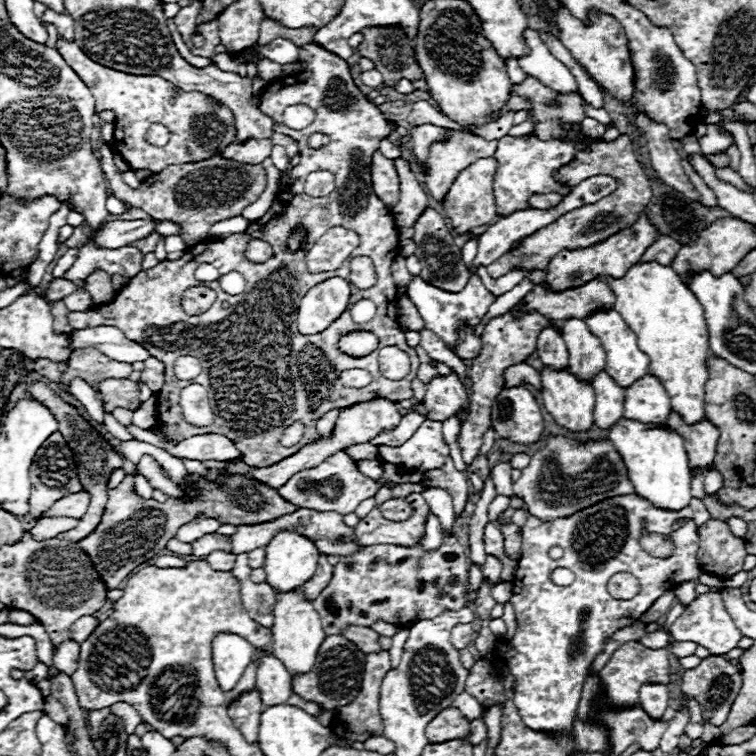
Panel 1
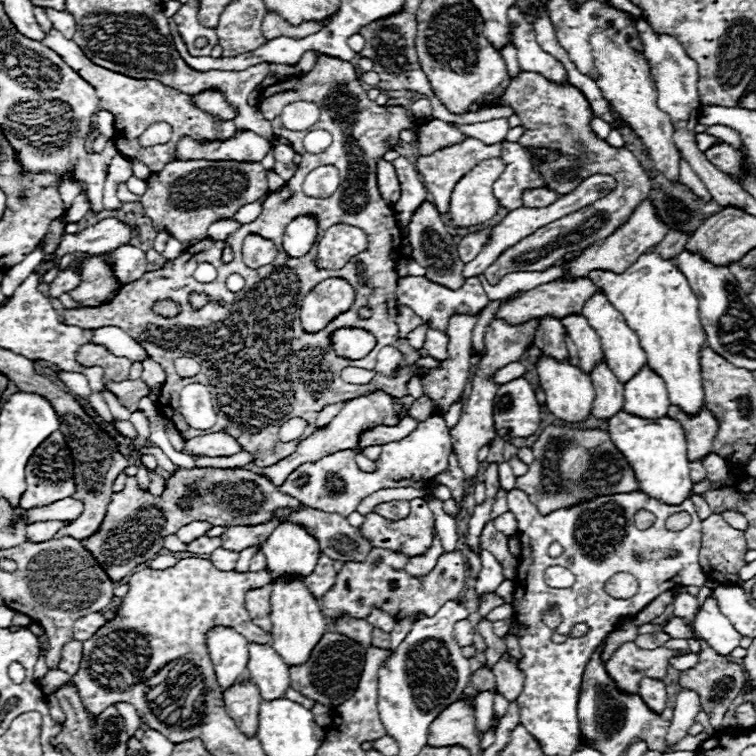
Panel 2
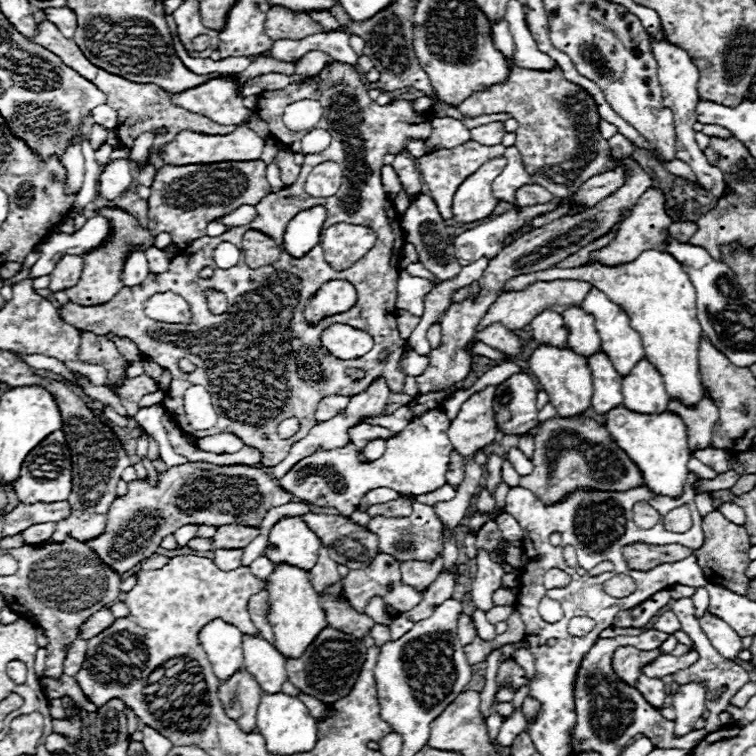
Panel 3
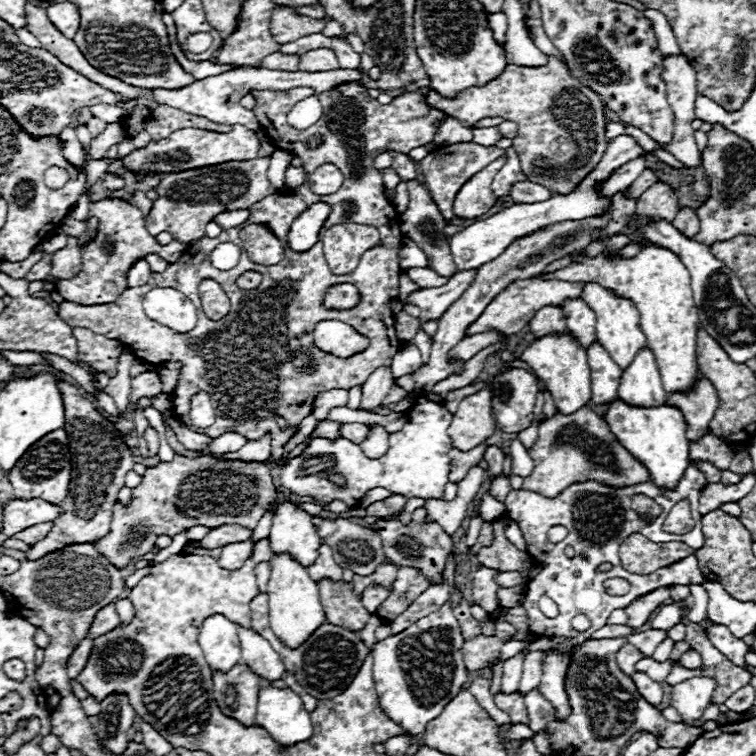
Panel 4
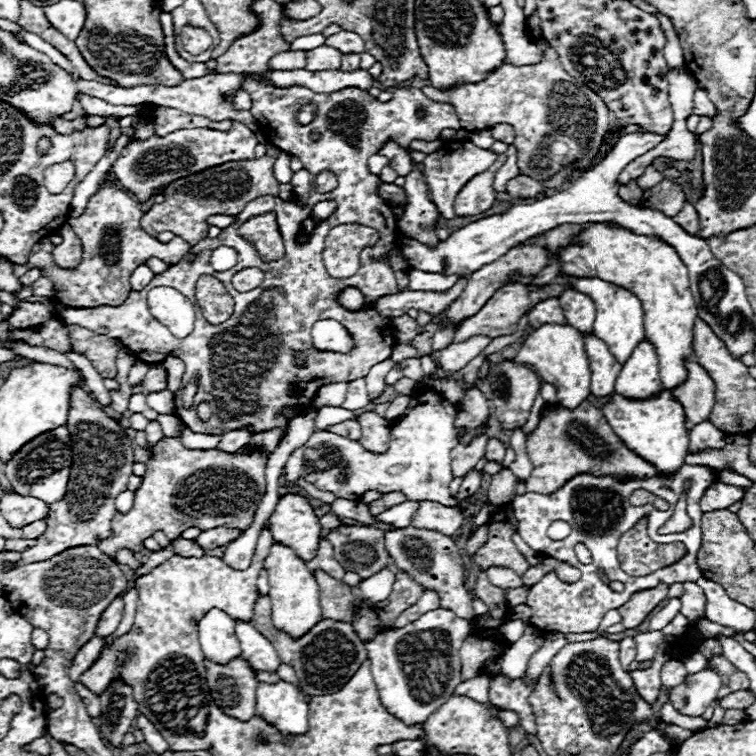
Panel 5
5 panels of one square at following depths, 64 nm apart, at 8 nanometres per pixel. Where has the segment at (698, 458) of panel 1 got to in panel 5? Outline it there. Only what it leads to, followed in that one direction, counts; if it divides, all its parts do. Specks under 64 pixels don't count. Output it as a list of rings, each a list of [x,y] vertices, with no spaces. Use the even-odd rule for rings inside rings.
[[[686,362],[686,370],[686,382],[674,388],[672,396],[682,404],[690,430],[696,424],[708,420],[712,406],[716,404],[716,390],[712,378],[696,362]]]

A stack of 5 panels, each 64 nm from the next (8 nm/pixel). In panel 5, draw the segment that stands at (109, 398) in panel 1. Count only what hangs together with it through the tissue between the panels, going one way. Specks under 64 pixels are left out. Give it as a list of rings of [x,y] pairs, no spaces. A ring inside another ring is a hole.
[[[152,364],[144,380],[132,388],[134,394],[144,394],[144,396],[160,390],[166,390],[166,370],[162,364]]]

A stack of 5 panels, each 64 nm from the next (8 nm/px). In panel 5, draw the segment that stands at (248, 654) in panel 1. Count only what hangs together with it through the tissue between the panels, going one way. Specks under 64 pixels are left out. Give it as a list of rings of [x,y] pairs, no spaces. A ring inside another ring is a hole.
[[[214,608],[198,624],[198,640],[206,660],[228,664],[240,656],[240,642],[234,634],[234,620],[226,612]]]

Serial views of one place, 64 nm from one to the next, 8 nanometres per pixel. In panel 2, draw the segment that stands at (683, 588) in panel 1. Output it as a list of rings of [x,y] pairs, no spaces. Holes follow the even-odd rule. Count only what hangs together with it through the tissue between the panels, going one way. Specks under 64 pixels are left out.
[[[684,590],[684,592],[680,592],[680,594],[674,598],[673,614],[682,618],[690,628],[693,628],[696,606],[698,606],[696,596],[692,596],[692,594],[688,594],[688,592]]]

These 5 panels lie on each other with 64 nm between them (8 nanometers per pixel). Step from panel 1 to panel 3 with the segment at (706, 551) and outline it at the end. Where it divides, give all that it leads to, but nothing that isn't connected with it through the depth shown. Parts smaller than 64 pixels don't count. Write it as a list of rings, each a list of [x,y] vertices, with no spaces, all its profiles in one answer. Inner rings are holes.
[[[714,510],[708,516],[704,516],[702,530],[704,530],[704,544],[696,552],[696,556],[698,556],[698,564],[700,564],[706,580],[712,584],[720,584],[724,588],[730,588],[732,592],[746,594],[746,586],[750,582],[750,578],[744,576],[744,570],[750,564],[750,560],[748,560],[750,538],[748,538],[746,528],[728,522],[718,510]]]

